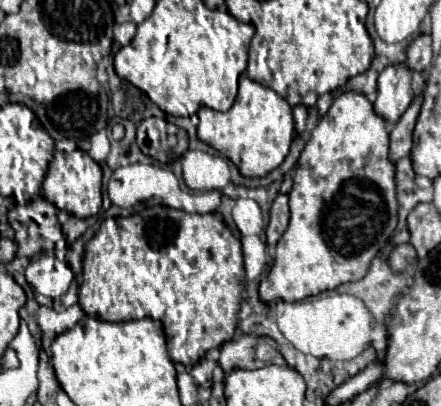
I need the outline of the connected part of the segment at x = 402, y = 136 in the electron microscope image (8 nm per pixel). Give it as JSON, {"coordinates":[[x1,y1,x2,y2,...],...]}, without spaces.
{"coordinates":[[425,84,421,86,419,94,413,98,411,106,403,112,403,116,397,120,397,126,393,128,391,132,391,150,389,150,389,158,391,162,397,162,399,158,403,156,409,156,411,152,411,134,413,134,413,128,415,128,415,120,419,116,419,110,421,110,421,98,423,98,423,90,425,90]]}

